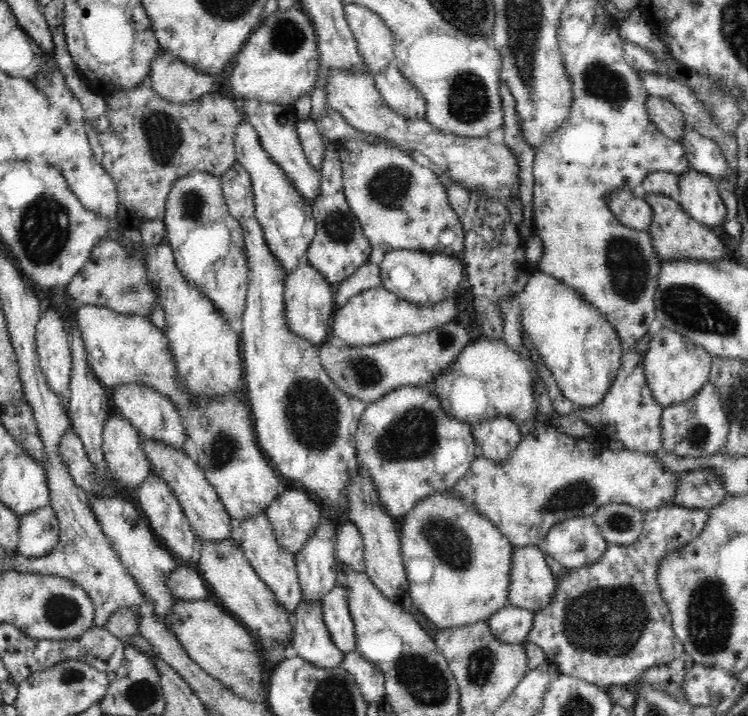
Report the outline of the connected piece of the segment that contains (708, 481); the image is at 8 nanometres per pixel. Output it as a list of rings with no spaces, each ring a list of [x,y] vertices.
[[[692,470],[676,474],[676,496],[672,504],[709,511],[724,501],[726,493],[713,470]]]

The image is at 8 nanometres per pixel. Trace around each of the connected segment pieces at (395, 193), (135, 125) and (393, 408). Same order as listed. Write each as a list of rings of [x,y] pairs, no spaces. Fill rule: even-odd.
[[[360,139],[338,140],[335,142],[338,157],[342,161],[343,189],[352,214],[360,221],[364,236],[372,248],[380,248],[385,253],[393,250],[420,250],[436,254],[462,254],[465,245],[465,232],[460,219],[450,206],[444,185],[439,181],[436,169],[428,169],[416,163],[414,159],[392,143],[367,143]],[[454,232],[454,241],[450,246],[440,244],[440,234]]]
[[[144,83],[133,89],[120,89],[118,93],[106,97],[105,101],[109,127],[98,133],[98,146],[104,156],[96,158],[100,158],[101,165],[116,183],[119,200],[116,219],[122,229],[138,229],[143,222],[163,220],[168,193],[178,178],[193,170],[221,177],[237,163],[235,134],[245,118],[238,102],[226,97],[220,89],[216,88],[196,101],[178,104],[163,99],[150,83]]]
[[[433,381],[424,386],[402,386],[369,403],[360,420],[356,421],[353,430],[355,458],[352,463],[357,465],[358,472],[362,468],[365,470],[365,474],[371,478],[377,490],[383,509],[397,519],[412,510],[421,498],[454,488],[456,483],[466,476],[475,459],[476,442],[472,433],[473,426],[460,422],[446,415],[446,411],[442,411],[441,402],[437,394],[433,393]]]

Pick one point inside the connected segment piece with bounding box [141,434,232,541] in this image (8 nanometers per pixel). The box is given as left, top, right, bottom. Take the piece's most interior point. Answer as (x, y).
(209, 519)

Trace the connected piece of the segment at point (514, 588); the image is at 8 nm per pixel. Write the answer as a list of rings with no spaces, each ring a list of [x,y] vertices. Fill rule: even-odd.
[[[540,546],[514,547],[507,602],[512,607],[530,611],[550,604],[557,580],[546,563]]]

